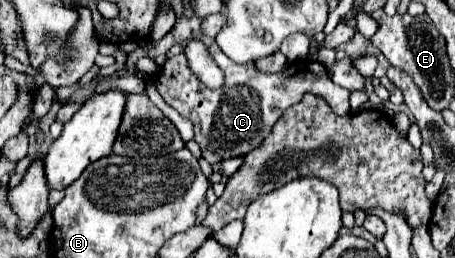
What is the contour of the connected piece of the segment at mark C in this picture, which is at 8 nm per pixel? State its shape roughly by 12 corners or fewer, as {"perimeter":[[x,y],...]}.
{"perimeter":[[184,54],[150,82],[194,122],[210,164],[246,156],[308,92],[350,114],[350,92],[316,60],[262,74],[210,54],[210,90]]}

